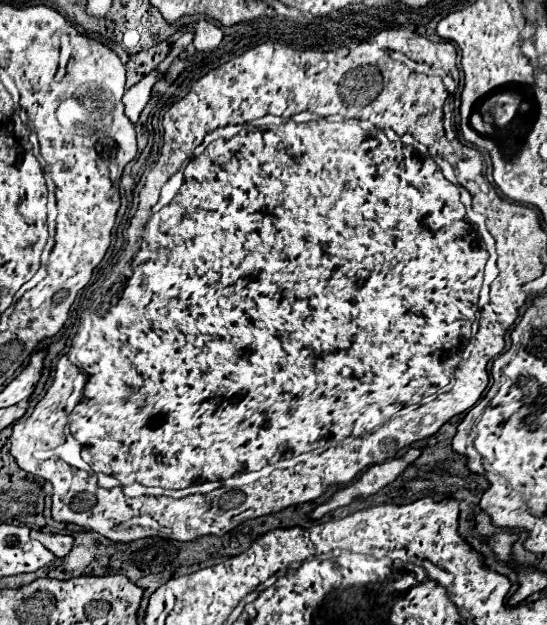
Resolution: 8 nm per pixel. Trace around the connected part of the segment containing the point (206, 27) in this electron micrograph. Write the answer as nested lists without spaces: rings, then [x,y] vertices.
[[[200,19],[194,31],[194,47],[198,51],[214,51],[222,41],[222,31],[214,23]]]

